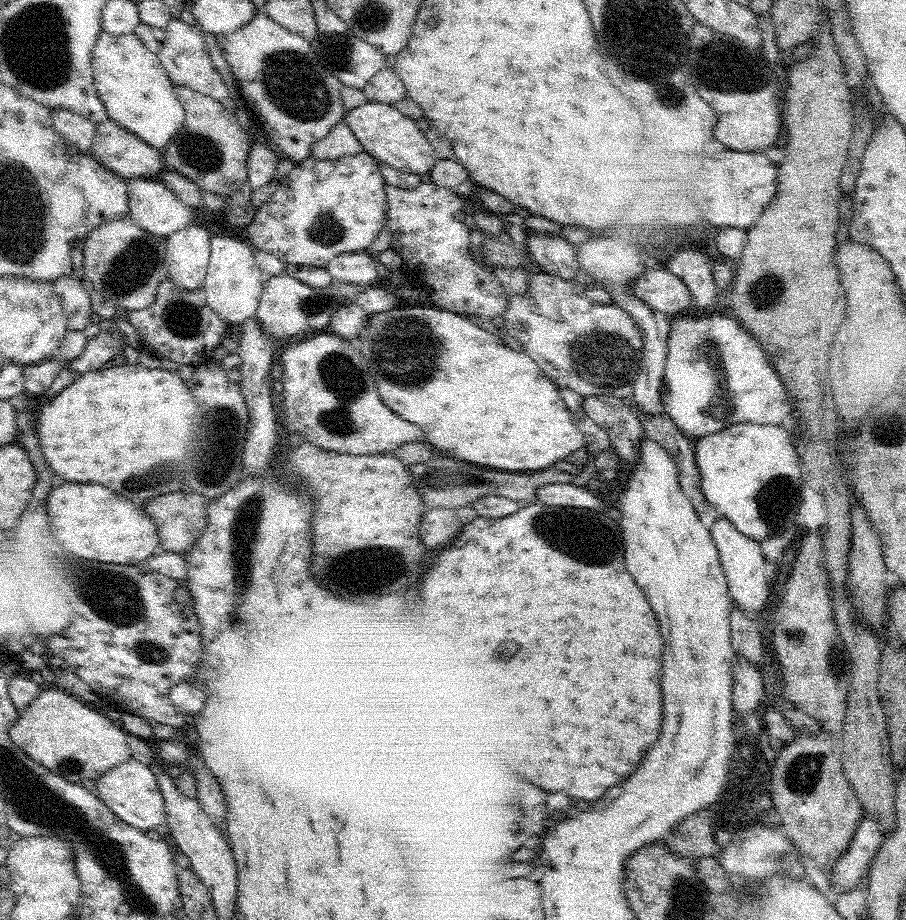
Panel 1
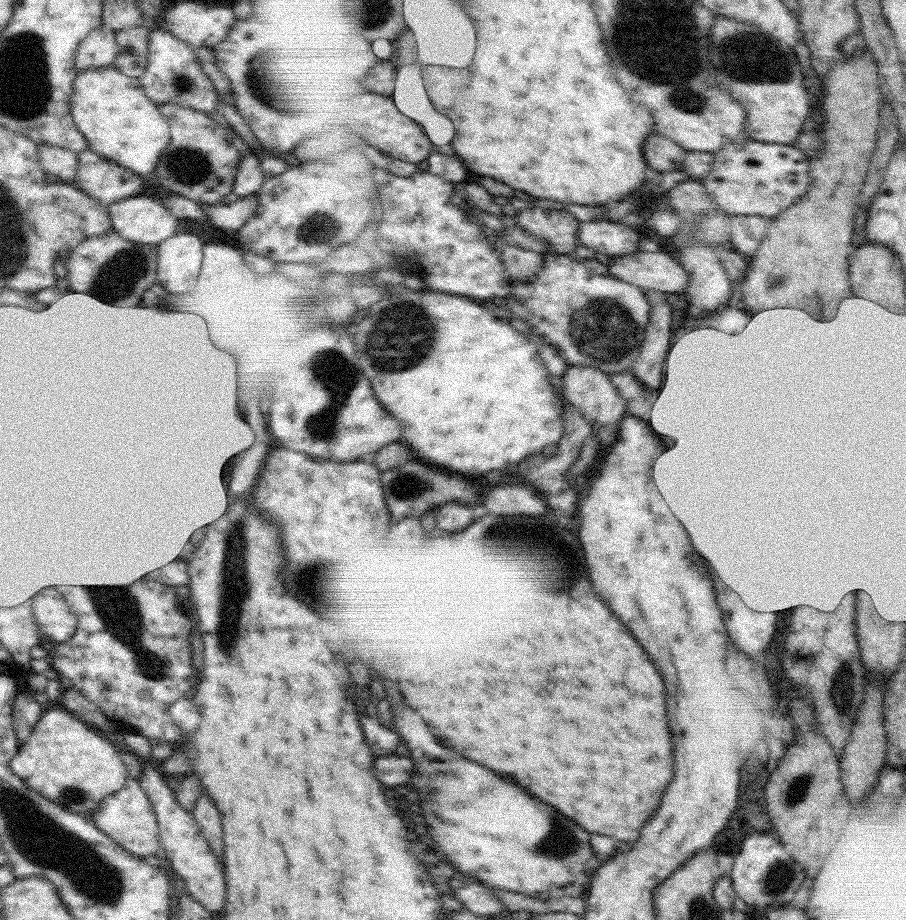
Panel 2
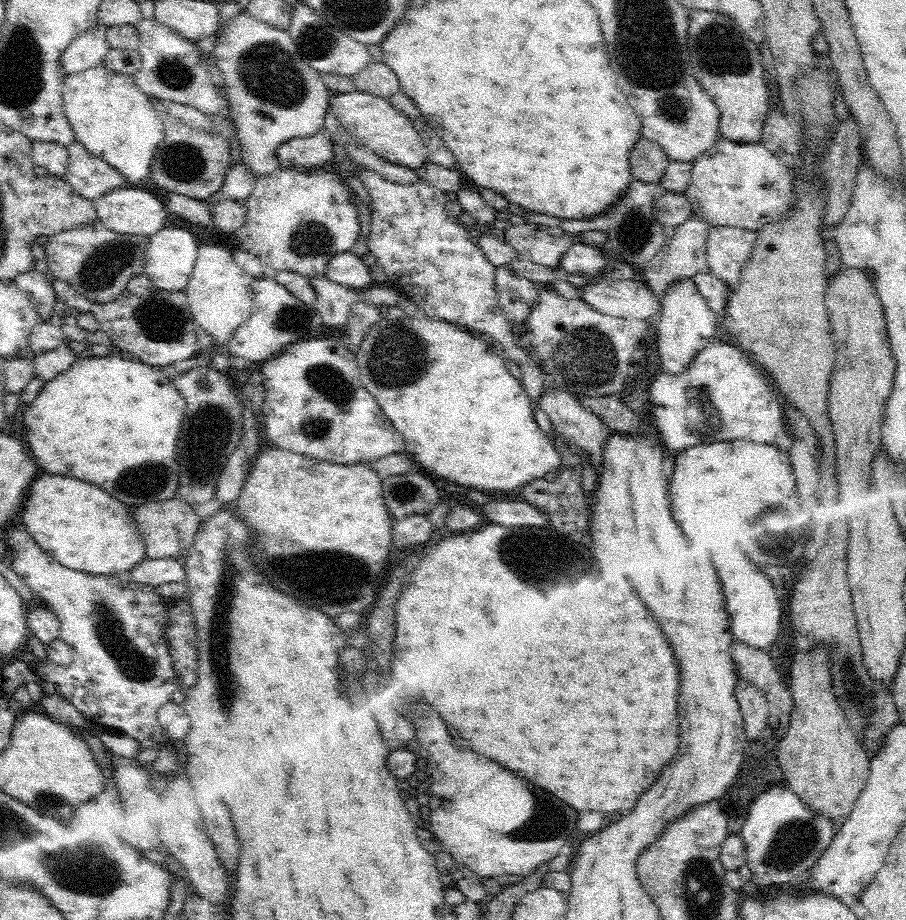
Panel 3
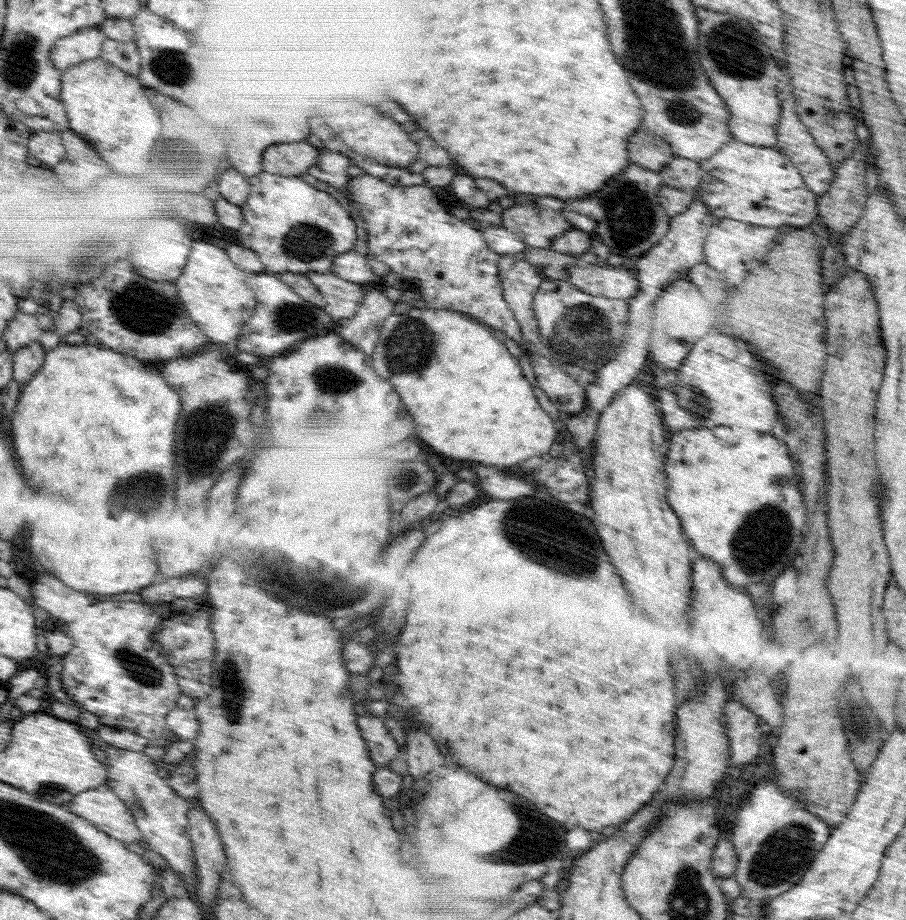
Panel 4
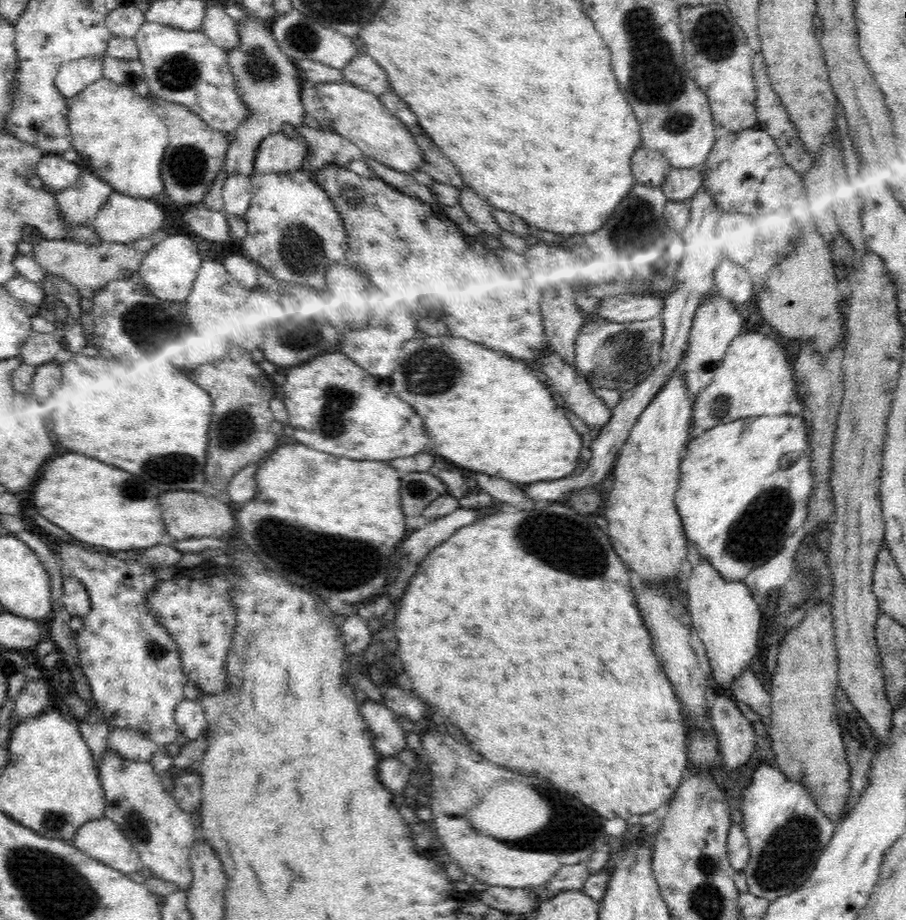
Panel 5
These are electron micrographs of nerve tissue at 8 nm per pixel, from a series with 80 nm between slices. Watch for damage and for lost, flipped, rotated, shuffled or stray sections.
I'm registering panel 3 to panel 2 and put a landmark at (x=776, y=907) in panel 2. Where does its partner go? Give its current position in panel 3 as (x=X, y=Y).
(x=792, y=871)

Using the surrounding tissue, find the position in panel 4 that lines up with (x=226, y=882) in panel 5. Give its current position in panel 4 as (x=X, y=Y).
(x=226, y=866)

